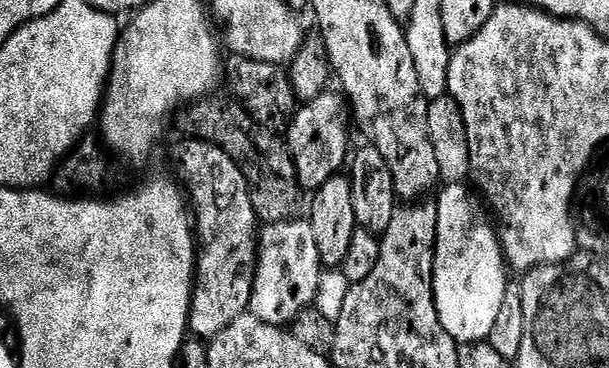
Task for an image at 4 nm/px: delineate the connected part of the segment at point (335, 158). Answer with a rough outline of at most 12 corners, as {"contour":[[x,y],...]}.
{"contour":[[326,91],[286,130],[301,190],[315,192],[350,153],[347,98]]}

